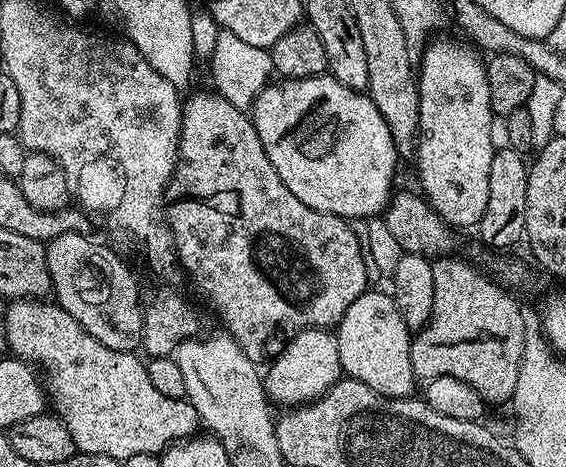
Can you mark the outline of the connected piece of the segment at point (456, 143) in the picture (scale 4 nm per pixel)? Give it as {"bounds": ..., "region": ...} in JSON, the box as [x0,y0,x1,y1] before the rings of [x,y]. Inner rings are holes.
{"bounds":[415,40,497,229],"region":[[[435,40],[422,49],[423,61],[418,61],[419,135],[415,164],[419,167],[419,184],[432,210],[452,229],[474,229],[489,206],[489,166],[497,144],[491,141],[491,99],[489,78],[484,57],[470,43],[459,40]]]}

